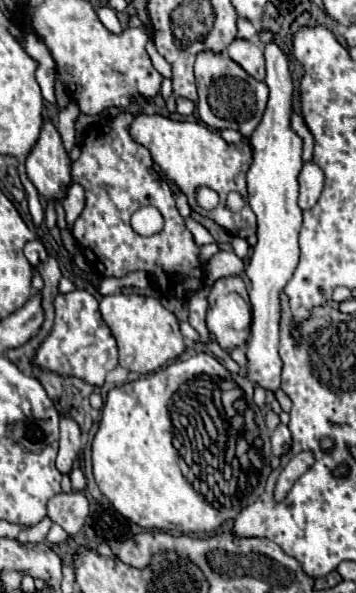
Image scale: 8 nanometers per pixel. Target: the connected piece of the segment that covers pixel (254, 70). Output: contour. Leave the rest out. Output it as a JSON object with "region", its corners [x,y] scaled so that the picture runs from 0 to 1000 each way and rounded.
{"region":[[[660,66],[638,79],[638,93],[683,113],[705,130],[739,137],[744,133],[744,96],[739,96],[739,79],[722,73],[688,69],[688,66]]]}

